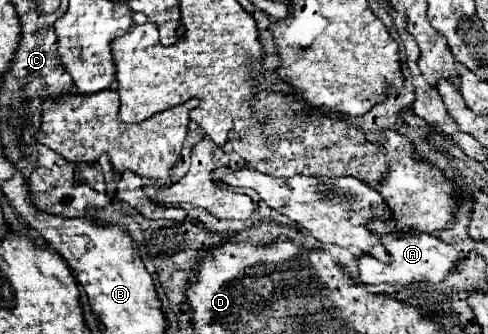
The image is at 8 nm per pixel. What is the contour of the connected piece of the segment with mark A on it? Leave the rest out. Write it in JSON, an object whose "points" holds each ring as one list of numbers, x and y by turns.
{"points":[[391,232,391,234,383,234,381,236,383,246,387,248,389,254,389,262,379,262,373,256,359,256,357,264,359,264,359,278,365,284,409,284,409,282,439,282,443,280,449,270,455,266,459,254,453,246,445,244,443,240,435,238,433,234,417,234,417,232]]}

